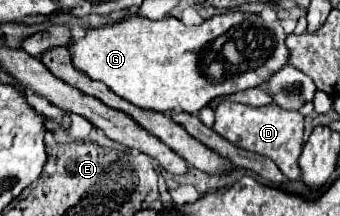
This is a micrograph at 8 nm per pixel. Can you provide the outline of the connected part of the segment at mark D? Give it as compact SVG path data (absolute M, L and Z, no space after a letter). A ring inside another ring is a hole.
M222 99L216 105L214 113L216 113L216 121L214 121L212 129L220 137L224 137L226 141L234 143L240 149L270 157L288 179L298 181L298 177L300 177L298 157L302 151L302 137L304 137L304 117L298 111L286 111L278 105L250 107L250 105L234 103L230 99Z

